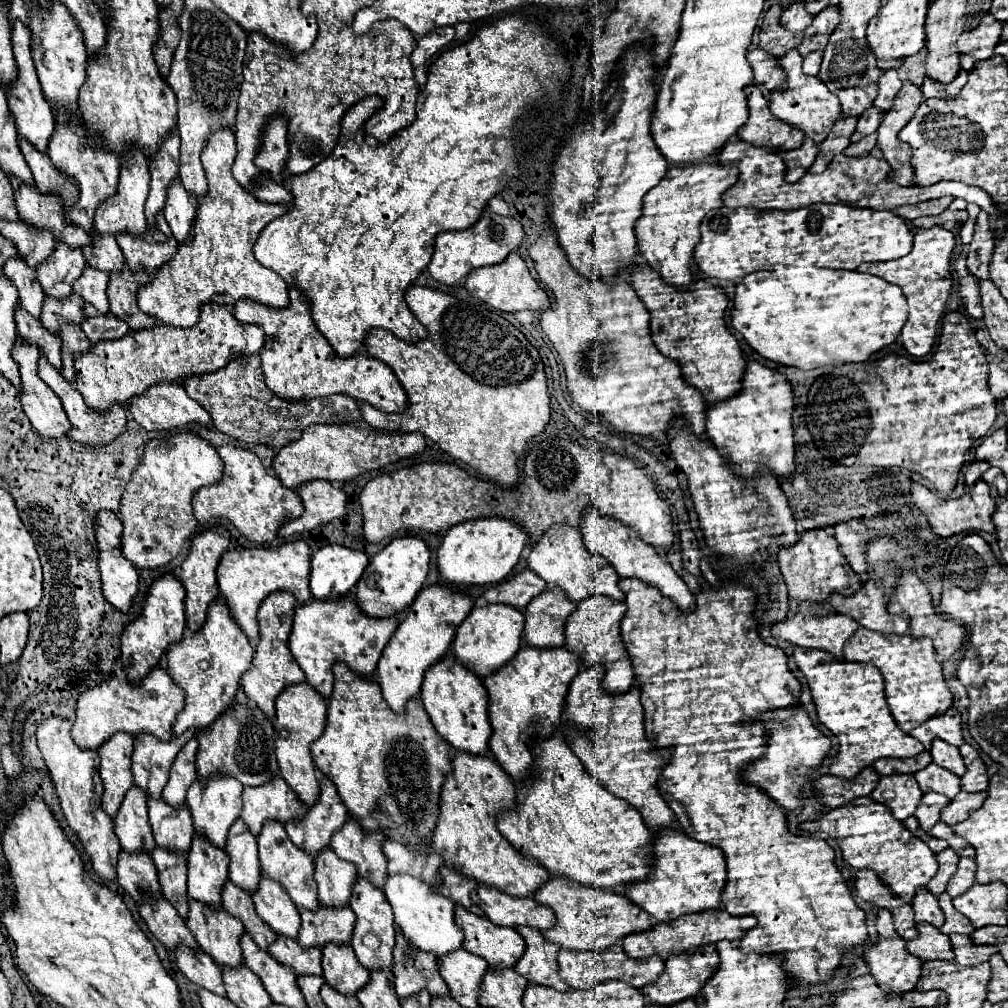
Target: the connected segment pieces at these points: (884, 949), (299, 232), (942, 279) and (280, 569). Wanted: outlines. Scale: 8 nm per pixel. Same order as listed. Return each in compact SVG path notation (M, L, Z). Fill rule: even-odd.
M879 910L879 914L877 914L878 940L871 948L867 948L863 952L861 958L871 968L871 976L875 978L879 988L883 988L885 992L891 992L891 994L903 994L903 992L909 992L909 990L915 988L915 984L917 984L917 980L921 976L921 964L923 962L919 958L915 958L913 954L905 952L907 942L903 938L899 938L899 936L893 936L895 932L891 930L891 926L893 926L891 912L889 910ZM889 936L893 936L893 938L889 938ZM884 938L887 938L887 940L884 940Z
M509 14L509 16L497 18L495 22L485 26L477 36L473 36L469 42L459 44L455 48L449 48L447 52L443 52L433 62L433 66L429 68L429 74L427 74L427 84L421 88L419 98L417 98L417 118L415 118L415 122L411 126L395 132L387 142L373 144L373 142L369 142L367 134L363 132L365 122L383 106L383 98L369 96L363 102L357 102L355 106L351 106L349 112L341 120L341 136L339 136L339 142L337 142L335 150L331 152L331 156L327 156L323 162L319 162L309 172L291 176L291 192L293 192L291 210L285 212L283 216L279 216L277 220L269 222L263 228L259 240L253 248L255 258L263 266L275 270L289 286L297 286L307 294L307 298L311 300L311 316L313 316L319 332L329 340L333 350L343 358L355 354L361 348L361 344L363 344L363 340L365 340L365 336L371 328L385 328L385 330L393 332L397 338L401 338L405 342L419 342L419 340L427 338L425 326L411 314L411 310L409 310L409 306L403 298L405 288L413 284L413 280L421 274L423 268L427 268L427 264L433 256L433 240L439 232L443 232L443 230L467 230L467 226L473 226L479 220L479 216L483 214L483 210L487 208L487 202L493 196L505 192L509 188L509 184L523 174L523 170L519 166L519 154L523 154L525 148L523 148L521 140L515 136L513 126L515 126L517 120L529 116L531 110L547 110L545 116L551 116L551 112L549 112L551 104L559 102L561 92L569 86L569 78L571 78L571 64L565 56L565 50L559 48L557 40L553 40L545 32L543 26L539 26L537 22L531 22L527 18L521 18L519 14Z
M933 226L929 230L919 230L915 234L915 244L913 250L899 258L899 260L891 260L891 262L871 262L871 264L861 264L859 272L869 272L875 274L891 284L897 284L909 304L909 320L903 326L901 332L901 340L905 350L911 356L923 358L925 354L931 352L935 338L937 338L937 326L941 316L945 314L945 302L949 298L951 292L951 272L949 272L949 262L951 262L951 254L955 248L955 236L953 232L941 228L941 226Z
M305 540L287 542L273 548L235 548L227 550L217 566L217 584L227 600L233 618L241 626L241 630L249 636L251 644L255 646L259 640L259 626L257 626L257 610L263 598L277 590L289 590L295 594L299 604L309 602L313 596L309 592L309 560L311 548Z

